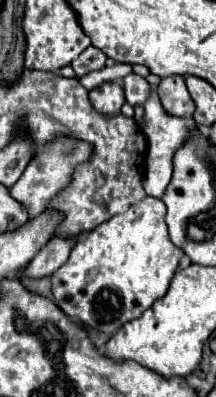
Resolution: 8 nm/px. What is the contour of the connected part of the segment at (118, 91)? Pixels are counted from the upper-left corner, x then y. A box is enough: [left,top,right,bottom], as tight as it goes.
[89,82,125,114]

